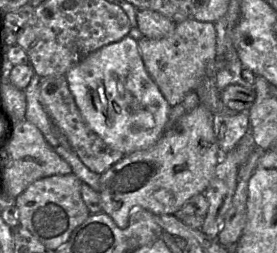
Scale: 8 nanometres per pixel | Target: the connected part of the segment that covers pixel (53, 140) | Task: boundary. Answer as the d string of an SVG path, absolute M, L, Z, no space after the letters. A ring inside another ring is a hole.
M34 74L29 85L25 88L27 109L25 119L33 123L52 146L63 146L59 143L59 129L54 125L43 105L40 103L40 77Z

